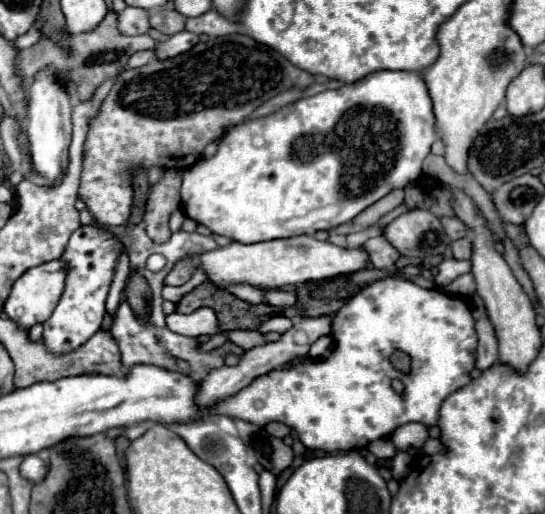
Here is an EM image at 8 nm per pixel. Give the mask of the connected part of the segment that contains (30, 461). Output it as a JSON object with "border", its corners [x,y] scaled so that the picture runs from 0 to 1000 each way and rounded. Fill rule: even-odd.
{"border":[[[50,885],[39,901],[39,920],[42,928],[50,928],[53,936],[61,940],[72,940],[79,936],[79,928],[86,924],[86,909],[83,909],[83,897],[72,893],[68,885]]]}

